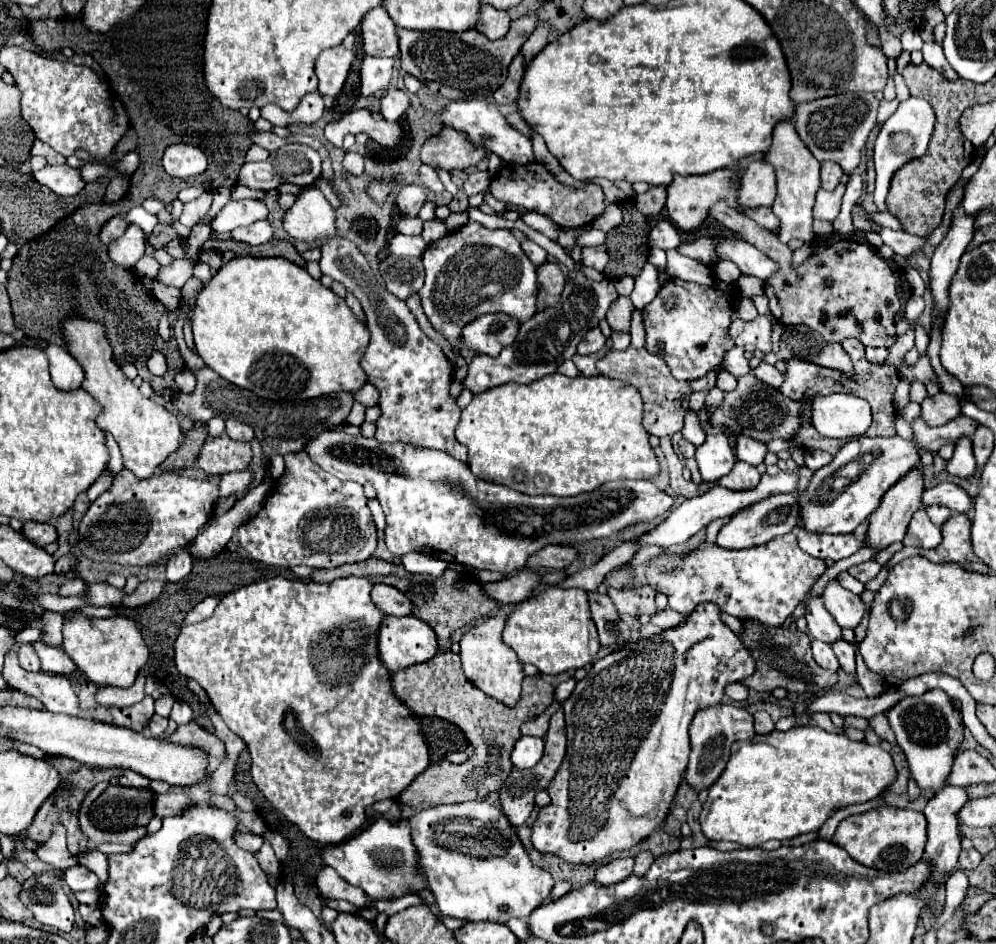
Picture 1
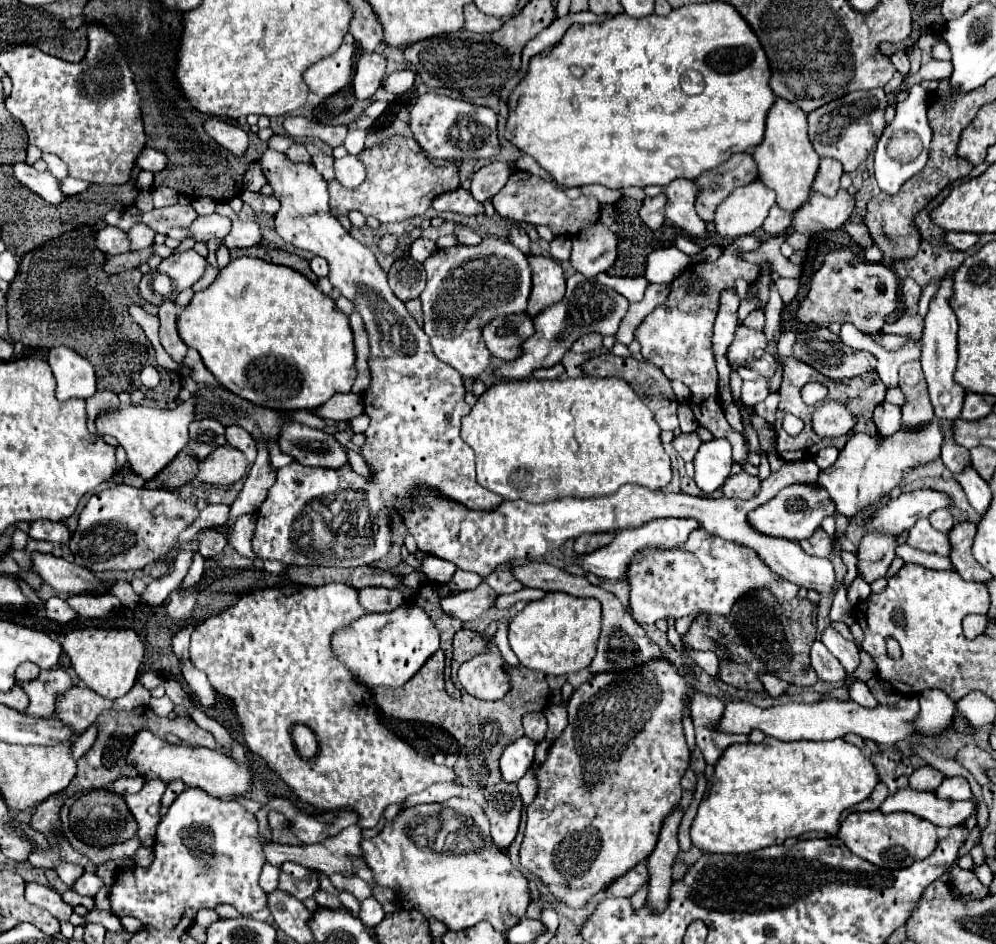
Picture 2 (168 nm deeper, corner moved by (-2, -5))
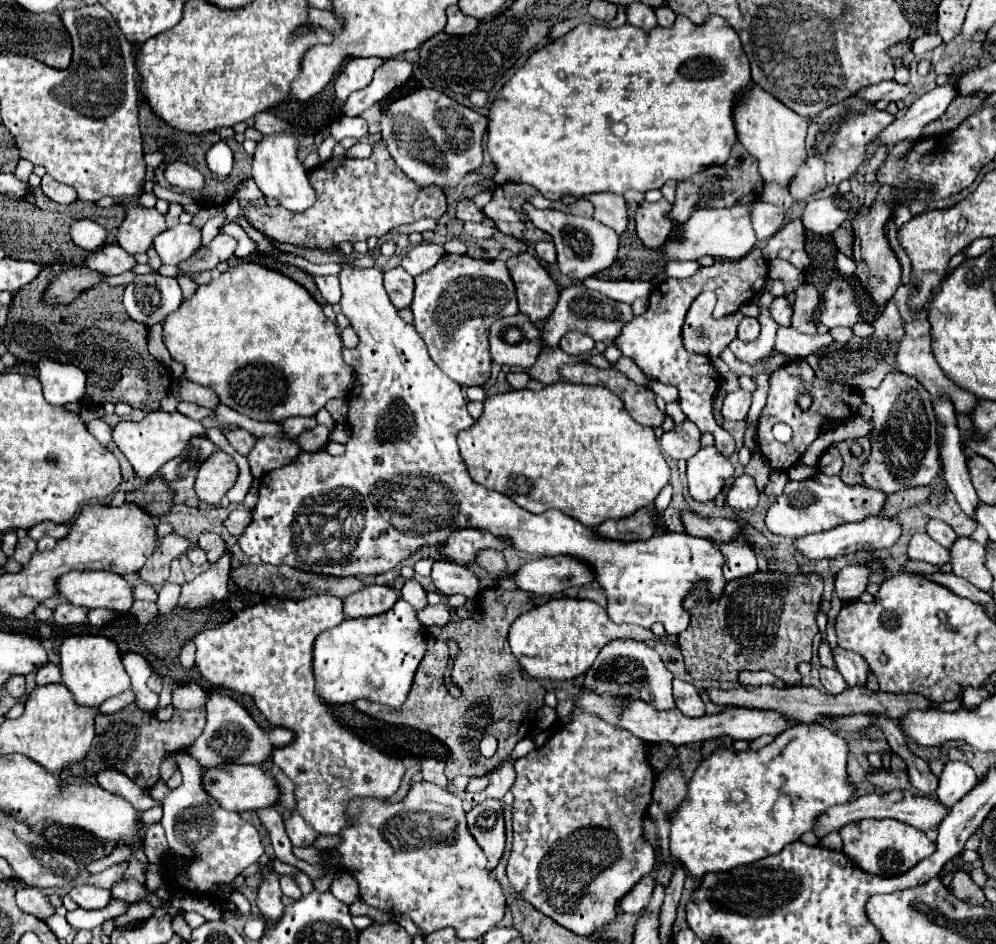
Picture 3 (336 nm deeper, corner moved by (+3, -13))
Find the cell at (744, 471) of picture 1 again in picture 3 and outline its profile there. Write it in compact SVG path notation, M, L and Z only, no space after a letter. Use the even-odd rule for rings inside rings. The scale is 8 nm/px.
M741 475L735 479L735 483L729 489L727 503L735 511L749 511L755 509L759 503L759 489L755 485L755 479L749 475Z

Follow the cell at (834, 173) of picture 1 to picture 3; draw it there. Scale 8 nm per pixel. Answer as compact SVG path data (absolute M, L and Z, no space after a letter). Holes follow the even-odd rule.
M807 157L805 163L793 175L789 183L789 191L795 199L805 201L813 193L823 189L825 185L827 185L825 183L825 163L821 163L821 159L817 157Z

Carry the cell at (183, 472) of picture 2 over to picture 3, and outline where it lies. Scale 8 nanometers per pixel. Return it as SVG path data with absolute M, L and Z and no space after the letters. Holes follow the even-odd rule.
M153 477L141 489L129 491L125 499L127 499L127 503L139 505L143 511L147 511L155 519L169 513L169 509L173 505L173 493L165 487L165 481L161 481L159 477Z

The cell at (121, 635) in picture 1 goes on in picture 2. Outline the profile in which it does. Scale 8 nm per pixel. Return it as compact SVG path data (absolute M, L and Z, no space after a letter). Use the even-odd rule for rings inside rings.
M76 629L64 635L62 651L70 657L80 681L106 699L118 699L132 689L146 653L144 643L130 629Z

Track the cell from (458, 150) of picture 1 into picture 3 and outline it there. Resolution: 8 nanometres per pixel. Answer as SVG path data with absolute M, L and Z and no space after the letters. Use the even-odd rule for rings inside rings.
M381 141L373 145L373 153L369 159L329 159L311 169L307 175L317 195L313 207L295 213L287 211L285 207L245 205L243 211L247 221L273 241L291 243L305 249L333 251L343 241L355 243L367 241L369 237L381 239L393 227L415 223L423 217L441 219L447 211L445 193L437 191L437 187L413 187L413 183L405 179L403 171L397 171L397 167L393 167L393 159L389 159L385 143Z

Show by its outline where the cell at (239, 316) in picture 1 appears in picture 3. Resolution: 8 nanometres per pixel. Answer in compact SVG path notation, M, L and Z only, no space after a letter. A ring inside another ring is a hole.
M241 263L241 265L235 265L231 269L227 269L225 273L221 275L215 275L211 279L211 283L207 285L199 285L199 289L195 291L193 297L185 299L181 303L181 307L173 313L169 313L163 321L163 343L171 355L173 361L181 363L185 367L185 373L183 377L187 381L193 381L193 383L199 383L199 385L205 385L205 387L211 387L219 401L231 409L235 409L237 413L241 415L247 415L255 421L273 421L275 423L281 423L285 421L287 417L295 417L295 415L303 415L303 417L311 417L315 415L321 407L325 407L325 403L329 399L345 399L355 383L355 371L343 361L341 357L341 339L339 339L339 333L337 333L337 327L333 321L329 321L321 309L321 305L307 293L307 289L303 289L299 283L295 283L293 279L289 279L287 275L279 273L279 271L273 271L273 269L267 269L259 263Z

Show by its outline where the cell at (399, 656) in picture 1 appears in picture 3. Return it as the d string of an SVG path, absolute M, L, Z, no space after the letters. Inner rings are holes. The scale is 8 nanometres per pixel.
M403 599L377 617L345 619L315 639L313 677L317 695L327 703L369 699L387 707L401 707L423 655L425 639L421 623L417 623L415 609Z

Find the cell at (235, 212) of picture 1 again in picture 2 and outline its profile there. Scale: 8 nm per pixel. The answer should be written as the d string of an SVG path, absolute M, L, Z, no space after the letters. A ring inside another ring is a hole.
M212 213L212 215L206 215L206 217L198 217L188 229L172 229L168 233L168 237L172 239L180 239L184 241L188 235L194 235L196 241L210 241L214 237L220 237L224 239L228 235L232 227L232 219L230 217L222 217L218 213Z

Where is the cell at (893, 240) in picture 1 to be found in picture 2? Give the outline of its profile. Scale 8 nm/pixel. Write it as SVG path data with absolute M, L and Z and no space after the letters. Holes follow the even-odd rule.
M946 233L946 235L954 235L954 247L966 251L968 247L972 247L978 241L978 235L974 233Z

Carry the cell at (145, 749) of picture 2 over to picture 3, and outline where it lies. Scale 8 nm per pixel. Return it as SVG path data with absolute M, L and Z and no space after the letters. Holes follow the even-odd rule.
M221 765L215 769L207 769L205 771L205 789L209 791L209 795L213 795L213 799L229 809L229 811L257 811L263 807L273 807L279 801L279 785L277 781L263 771L263 767L259 765Z

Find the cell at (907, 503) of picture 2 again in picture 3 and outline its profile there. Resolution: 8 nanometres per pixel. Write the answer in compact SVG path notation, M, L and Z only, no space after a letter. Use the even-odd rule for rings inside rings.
M869 517L861 523L845 523L841 527L829 529L825 533L811 533L805 537L797 537L793 541L793 547L805 555L811 561L817 559L835 559L847 553L857 553L857 551L877 551L877 549L885 549L885 547L893 547L893 543L899 539L901 535L901 527L897 521L893 519L885 519L885 517Z

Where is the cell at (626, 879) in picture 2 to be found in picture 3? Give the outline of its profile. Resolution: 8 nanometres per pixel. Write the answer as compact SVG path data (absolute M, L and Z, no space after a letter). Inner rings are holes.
M645 875L633 891L629 891L629 895L621 901L621 911L625 913L641 913L647 905L649 905L649 899L653 895L653 889L655 889L655 879L651 875Z

